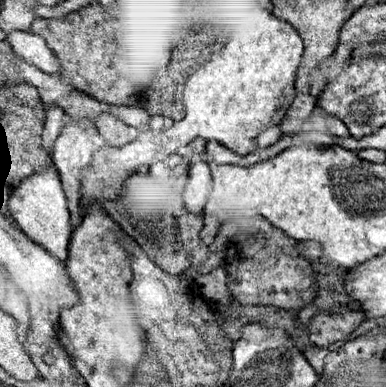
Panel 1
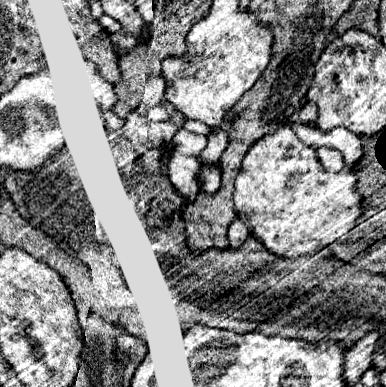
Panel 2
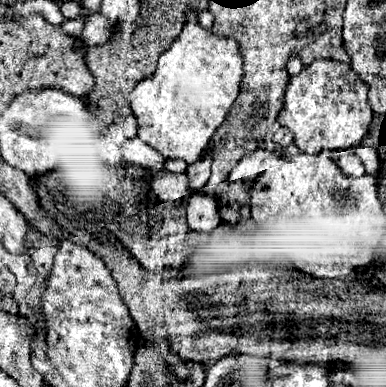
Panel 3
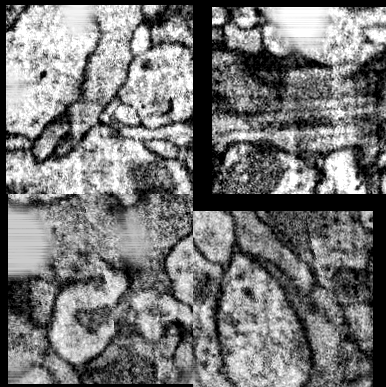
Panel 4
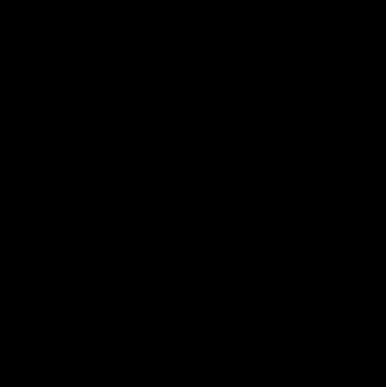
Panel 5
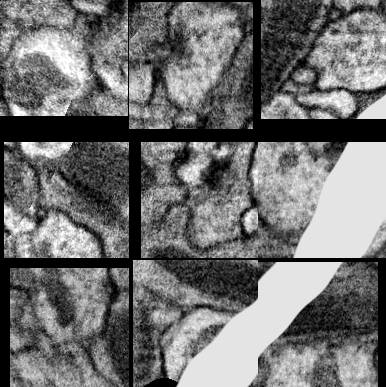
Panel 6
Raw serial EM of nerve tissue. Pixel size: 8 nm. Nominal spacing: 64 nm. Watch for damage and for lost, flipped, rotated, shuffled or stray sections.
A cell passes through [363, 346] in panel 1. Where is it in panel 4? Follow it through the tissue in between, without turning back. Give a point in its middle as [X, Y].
[342, 178]

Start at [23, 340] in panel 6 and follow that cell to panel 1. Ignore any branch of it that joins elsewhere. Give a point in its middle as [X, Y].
[0, 334]

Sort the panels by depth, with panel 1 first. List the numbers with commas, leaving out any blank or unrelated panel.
1, 4, 3, 2, 6

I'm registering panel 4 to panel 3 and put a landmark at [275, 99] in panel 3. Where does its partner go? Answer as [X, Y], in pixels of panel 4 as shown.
[119, 73]

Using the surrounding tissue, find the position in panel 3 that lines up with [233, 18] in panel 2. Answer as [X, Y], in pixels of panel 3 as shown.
[197, 46]

